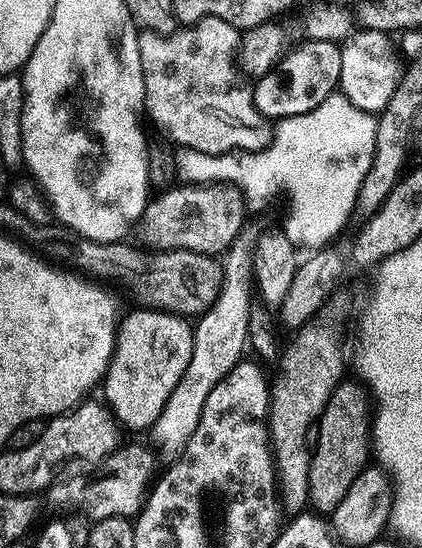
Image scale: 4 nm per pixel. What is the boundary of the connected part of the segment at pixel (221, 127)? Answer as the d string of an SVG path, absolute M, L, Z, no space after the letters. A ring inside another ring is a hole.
M206 16L195 24L166 34L140 31L141 74L145 78L143 107L146 115L151 115L152 122L163 128L179 148L192 148L207 155L223 156L236 150L261 151L270 143L272 121L255 109L252 85L244 79L237 67L240 43L240 29L216 16Z

